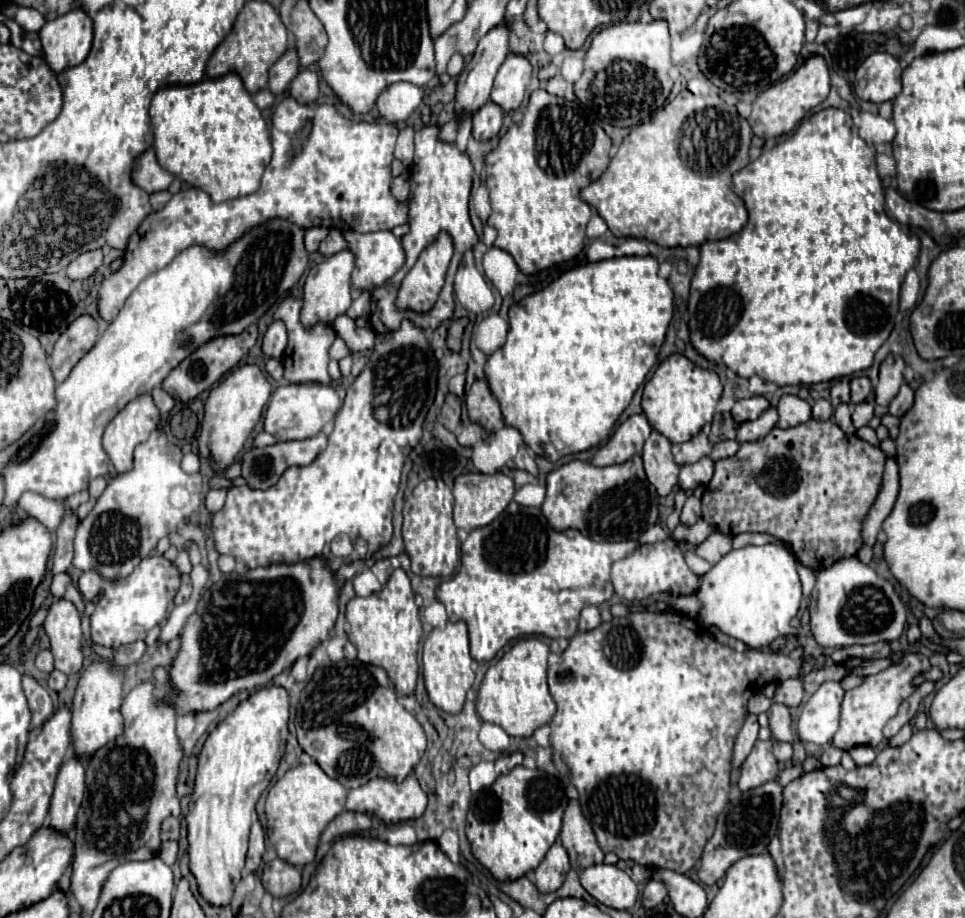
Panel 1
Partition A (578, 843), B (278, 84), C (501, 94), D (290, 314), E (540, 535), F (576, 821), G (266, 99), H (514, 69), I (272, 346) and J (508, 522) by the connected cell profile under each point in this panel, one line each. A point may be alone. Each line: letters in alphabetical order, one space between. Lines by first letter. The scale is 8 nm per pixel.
A F
B
C H
D
E J
G
I

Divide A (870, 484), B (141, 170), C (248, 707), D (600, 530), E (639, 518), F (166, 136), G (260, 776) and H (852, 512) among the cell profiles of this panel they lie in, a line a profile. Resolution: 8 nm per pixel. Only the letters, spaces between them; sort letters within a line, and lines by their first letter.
A H
B
C G
D E
F

